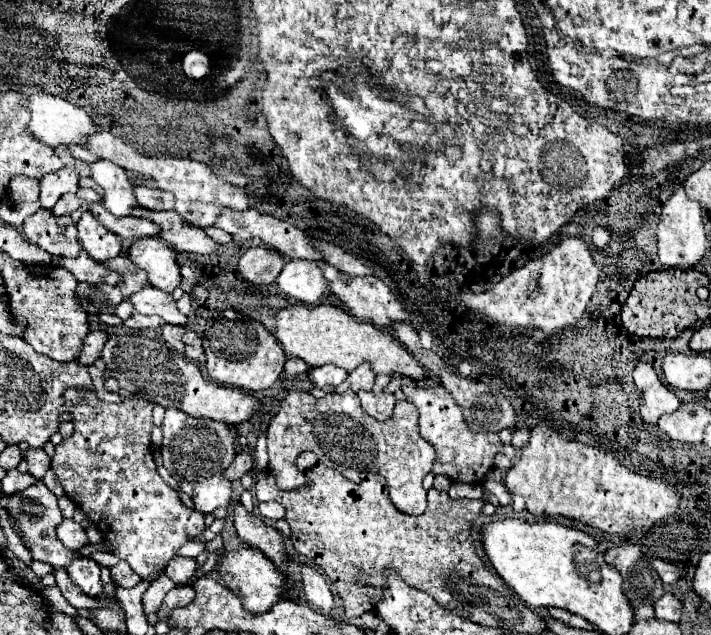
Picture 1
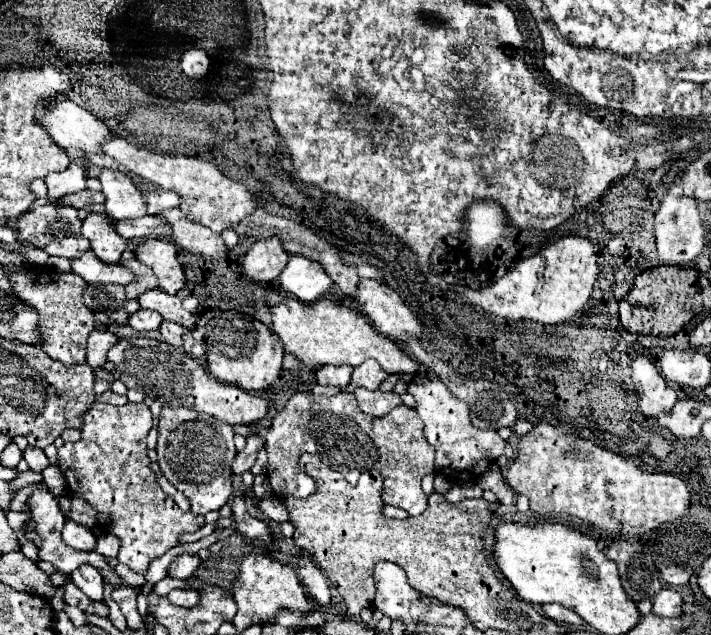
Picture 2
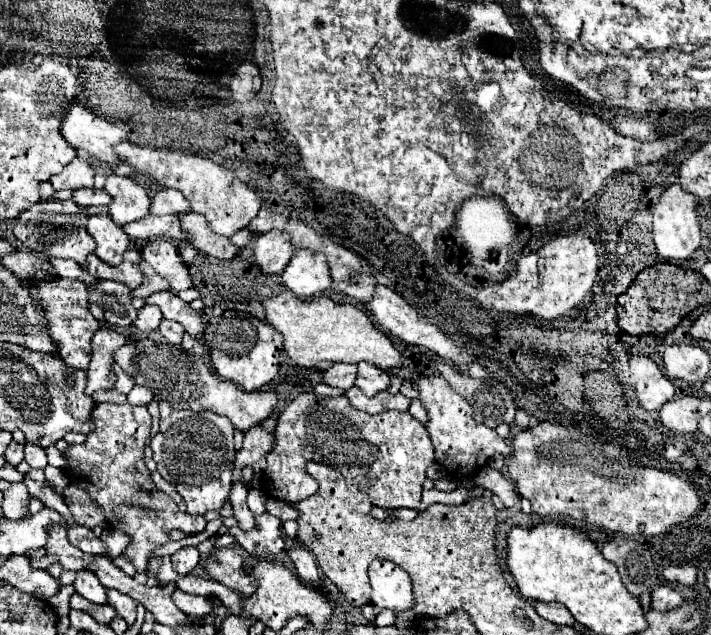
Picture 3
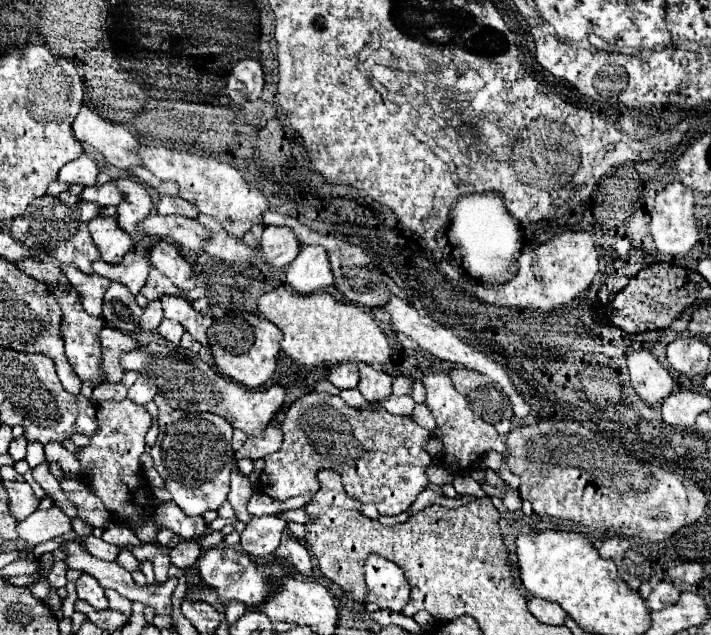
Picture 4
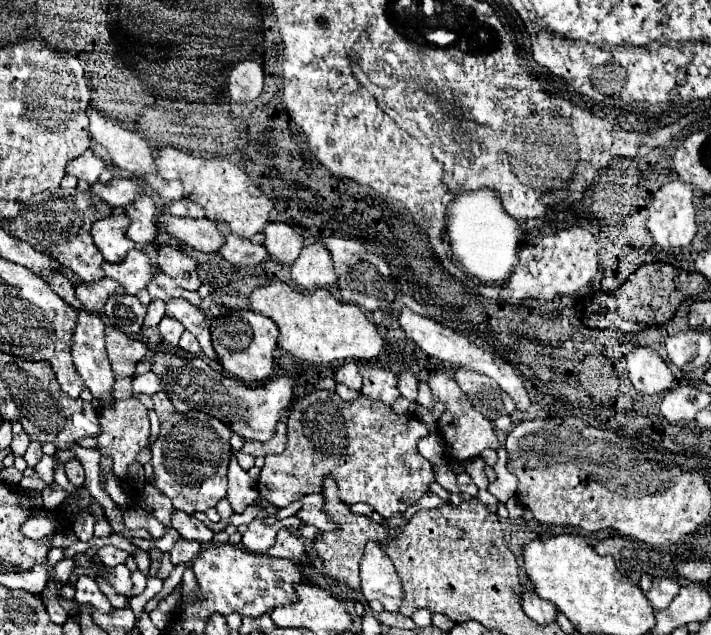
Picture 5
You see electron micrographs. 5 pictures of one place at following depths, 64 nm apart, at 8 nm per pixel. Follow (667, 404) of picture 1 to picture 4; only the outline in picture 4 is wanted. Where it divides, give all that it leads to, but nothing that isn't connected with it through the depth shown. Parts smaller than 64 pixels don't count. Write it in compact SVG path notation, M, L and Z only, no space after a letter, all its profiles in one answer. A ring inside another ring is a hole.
M638 350L628 354L626 362L630 372L630 382L636 394L648 406L654 406L670 396L676 382L670 376L670 372L662 368L662 364L648 350Z

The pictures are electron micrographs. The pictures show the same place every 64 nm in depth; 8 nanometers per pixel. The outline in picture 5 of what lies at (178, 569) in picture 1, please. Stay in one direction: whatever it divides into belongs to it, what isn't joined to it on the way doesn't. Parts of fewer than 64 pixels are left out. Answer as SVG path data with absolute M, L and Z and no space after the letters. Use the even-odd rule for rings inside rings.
M180 538L180 540L174 544L174 548L170 550L170 560L172 560L174 566L176 566L176 564L188 564L188 562L192 562L192 560L198 556L198 552L200 552L200 544L198 544L198 542Z

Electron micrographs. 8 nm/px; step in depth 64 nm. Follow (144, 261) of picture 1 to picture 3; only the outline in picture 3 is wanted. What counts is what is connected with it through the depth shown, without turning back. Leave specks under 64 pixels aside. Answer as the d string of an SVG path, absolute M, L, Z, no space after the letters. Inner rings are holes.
M152 240L144 246L142 258L170 282L170 290L176 294L180 290L188 290L192 286L192 278L186 262L180 258L174 242L168 240Z

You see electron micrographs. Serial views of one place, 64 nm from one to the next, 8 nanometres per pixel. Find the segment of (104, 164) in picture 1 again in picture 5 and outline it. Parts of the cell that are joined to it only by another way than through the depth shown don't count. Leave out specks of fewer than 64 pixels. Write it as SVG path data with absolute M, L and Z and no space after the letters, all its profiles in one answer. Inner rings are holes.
M140 196L136 202L128 204L128 216L132 218L132 224L126 230L126 236L132 242L146 248L158 238L158 228L156 228L158 210L150 196Z

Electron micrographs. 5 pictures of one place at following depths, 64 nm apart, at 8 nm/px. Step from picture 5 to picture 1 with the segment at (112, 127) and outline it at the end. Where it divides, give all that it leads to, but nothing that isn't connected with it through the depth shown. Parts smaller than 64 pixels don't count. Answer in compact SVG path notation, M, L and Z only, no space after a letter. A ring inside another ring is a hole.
M36 90L24 104L30 106L32 110L32 122L30 122L30 130L34 132L34 136L38 140L42 140L48 146L70 146L70 144L78 144L82 146L86 142L88 136L96 134L96 122L94 118L80 106L60 98L60 96L52 96L48 92Z

